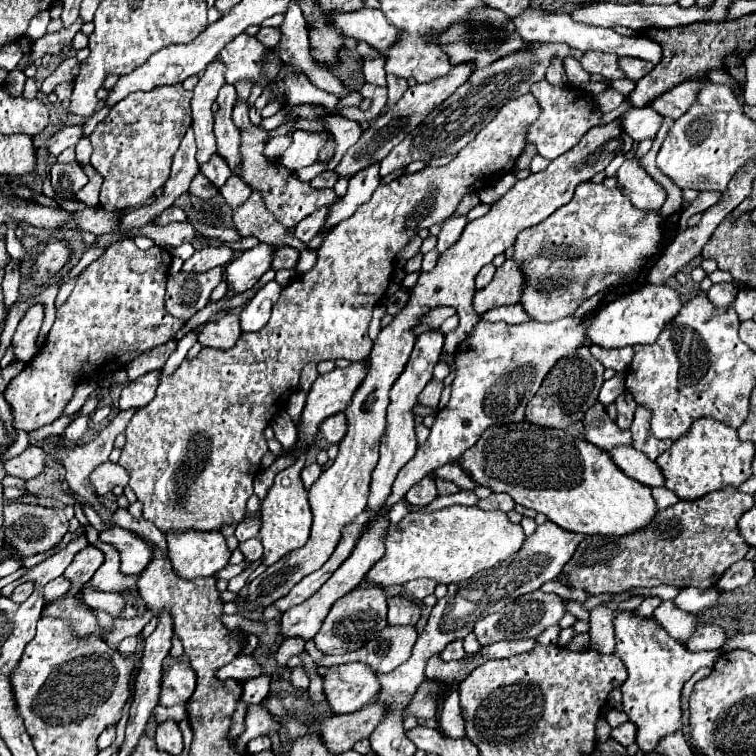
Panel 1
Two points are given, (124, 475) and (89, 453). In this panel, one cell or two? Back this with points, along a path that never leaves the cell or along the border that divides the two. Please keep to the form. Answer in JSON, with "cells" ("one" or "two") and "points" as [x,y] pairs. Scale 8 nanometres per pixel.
{"cells":"two","points":[[102,496],[100,493],[97,493],[90,478],[93,471],[101,463],[106,463],[109,460]]}

